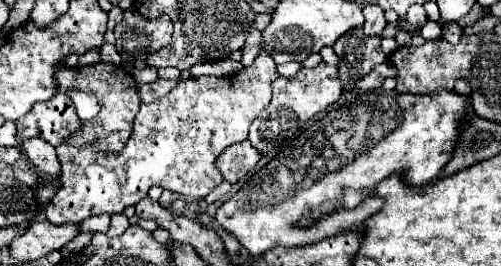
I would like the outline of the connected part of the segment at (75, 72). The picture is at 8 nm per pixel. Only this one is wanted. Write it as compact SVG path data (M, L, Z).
M98 62L94 66L66 68L66 66L58 64L58 68L54 72L54 82L56 82L58 92L62 92L62 94L66 94L66 90L90 92L96 96L96 100L100 104L100 112L90 120L82 120L82 128L72 132L66 138L66 144L72 144L76 148L84 148L90 144L92 148L96 148L100 152L120 152L126 146L126 142L130 140L130 134L132 134L132 120L140 108L140 98L138 98L134 78L122 66Z

